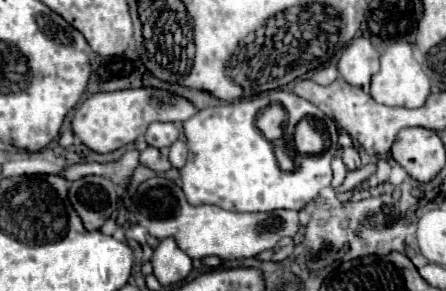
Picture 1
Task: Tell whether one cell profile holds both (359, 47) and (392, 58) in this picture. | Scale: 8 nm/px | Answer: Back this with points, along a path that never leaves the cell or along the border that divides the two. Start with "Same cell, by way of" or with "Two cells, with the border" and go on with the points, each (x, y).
Two cells, with the border (368, 90), (371, 86), (372, 76), (375, 76), (378, 73), (378, 70), (380, 70), (380, 58), (382, 52)

